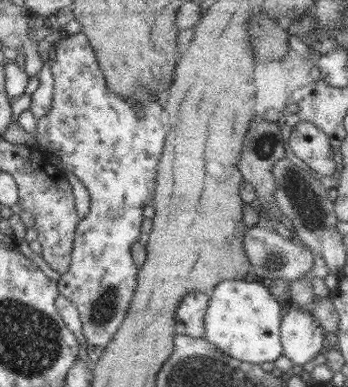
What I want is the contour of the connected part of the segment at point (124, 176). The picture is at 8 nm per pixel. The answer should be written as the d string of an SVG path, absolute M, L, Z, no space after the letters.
M79 32L65 35L52 49L54 58L49 67L54 75L54 102L52 110L36 122L36 139L44 145L48 152L56 155L65 169L72 171L87 186L91 196L90 212L78 223L74 239L71 269L61 275L58 288L61 295L68 297L80 311L84 336L87 338L87 353L92 362L98 362L105 348L114 339L114 335L122 327L128 309L131 307L138 288L138 265L132 256L132 247L141 239L143 211L145 205L154 201L158 181L158 167L162 161L163 150L171 134L170 116L164 108L164 96L155 93L155 101L145 103L143 119L137 119L137 113L123 97L111 91L104 77L94 48L89 39Z

